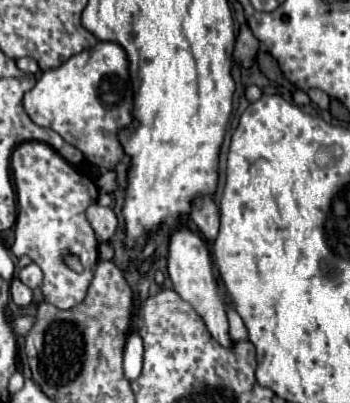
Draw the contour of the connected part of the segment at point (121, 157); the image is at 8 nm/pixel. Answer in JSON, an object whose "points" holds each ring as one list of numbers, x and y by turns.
{"points":[[97,41,97,45,73,55,61,67,45,71,37,85,23,97,23,107,37,125,59,133,67,143,77,147,87,161,101,169,129,163,117,133,131,123,131,105,133,89,127,55,123,47,107,41]]}

